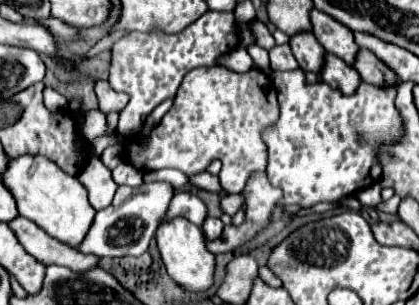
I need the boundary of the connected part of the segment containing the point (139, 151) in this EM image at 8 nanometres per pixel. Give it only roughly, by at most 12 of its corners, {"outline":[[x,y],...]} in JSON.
{"outline":[[198,67],[146,147],[140,171],[196,175],[212,159],[228,194],[266,169],[276,123],[260,69]]}

